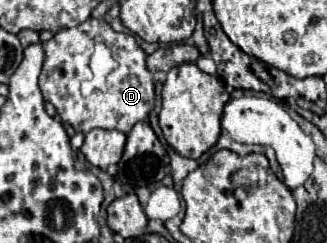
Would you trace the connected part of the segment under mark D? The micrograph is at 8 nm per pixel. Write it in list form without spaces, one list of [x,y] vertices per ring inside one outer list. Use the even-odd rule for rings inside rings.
[[[87,18],[83,24],[75,28],[67,28],[57,32],[49,42],[43,44],[45,50],[45,62],[43,72],[39,76],[39,86],[49,100],[63,122],[69,122],[77,132],[87,134],[93,128],[115,128],[125,134],[131,132],[131,128],[137,122],[143,122],[149,118],[149,112],[155,104],[155,80],[151,72],[147,70],[145,58],[147,54],[139,48],[135,38],[131,34],[115,32],[105,20]],[[97,42],[105,42],[113,58],[119,62],[119,70],[109,72],[107,76],[107,90],[93,90],[89,96],[81,94],[81,82],[91,80],[91,68],[89,58],[93,54],[93,46]]]

